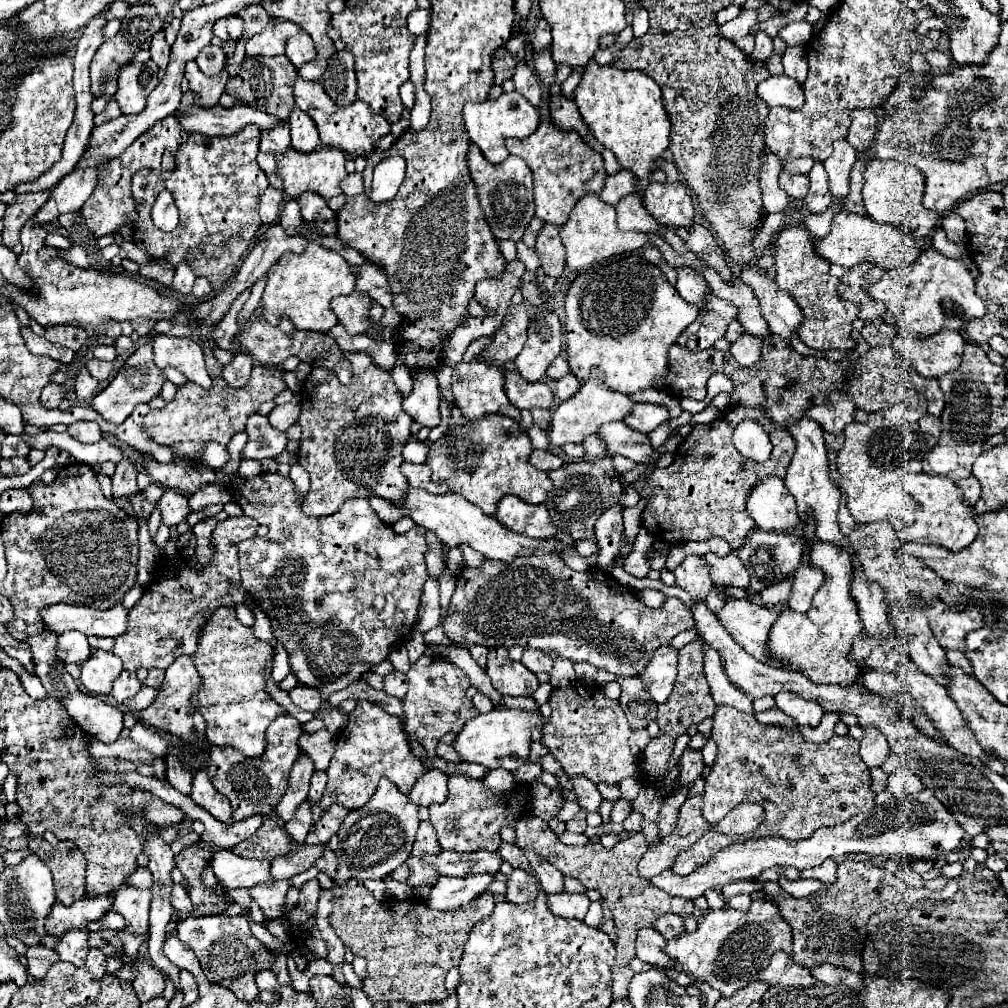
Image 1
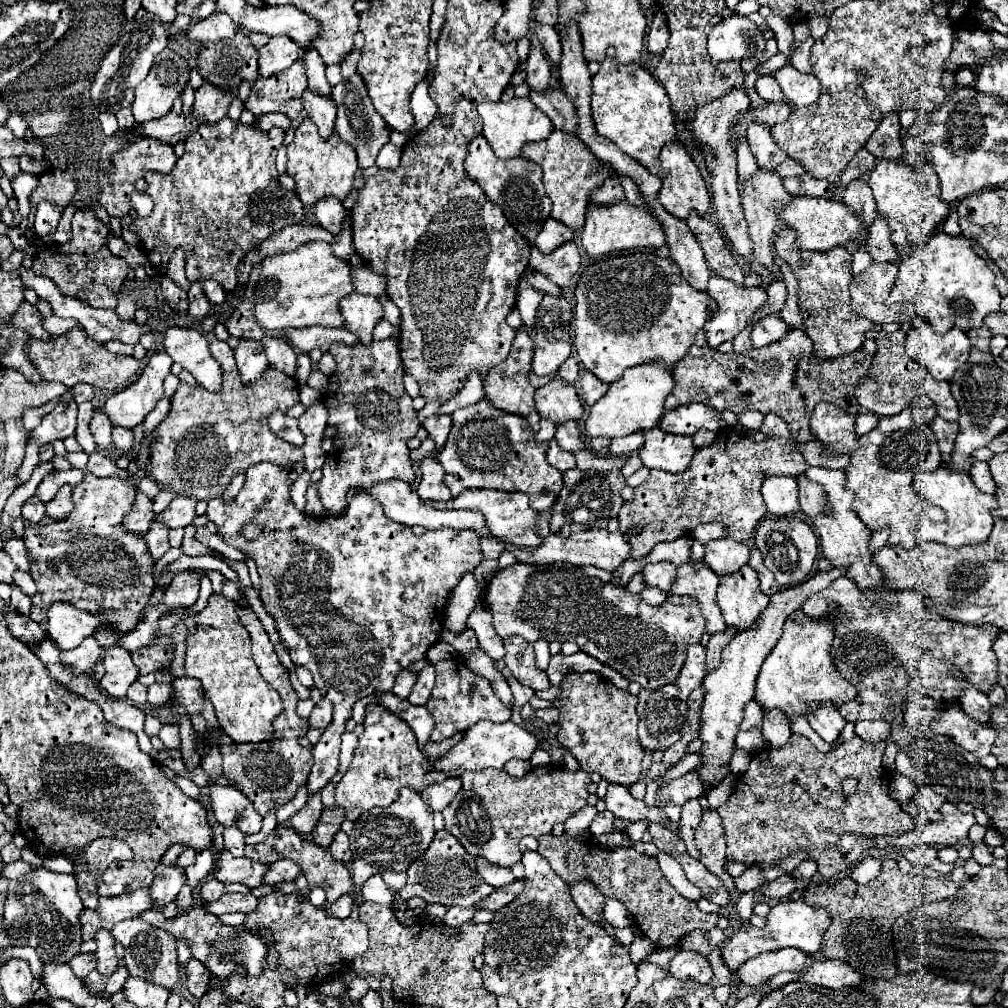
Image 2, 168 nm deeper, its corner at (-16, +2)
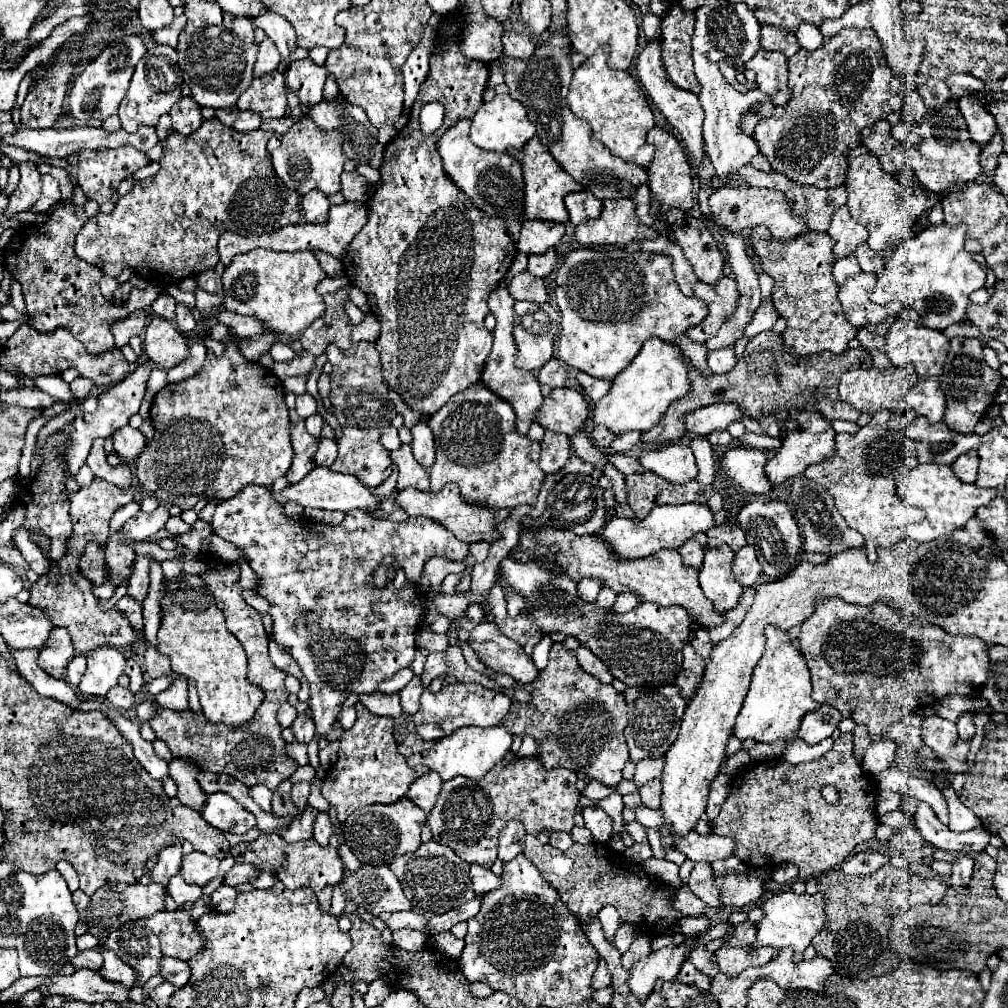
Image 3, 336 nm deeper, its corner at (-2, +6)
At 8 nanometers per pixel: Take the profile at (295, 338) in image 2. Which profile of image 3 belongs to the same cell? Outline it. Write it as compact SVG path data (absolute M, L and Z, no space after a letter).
M222 309L216 315L216 319L224 327L228 327L238 339L258 337L258 335L262 335L262 333L268 331L268 329L264 329L264 325L260 321L254 321L254 317L244 317L244 315L238 315L234 311L226 311L226 309Z

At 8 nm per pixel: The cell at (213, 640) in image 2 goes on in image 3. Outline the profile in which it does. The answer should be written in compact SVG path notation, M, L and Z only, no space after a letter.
M164 579L164 597L160 601L162 607L162 625L158 629L158 653L170 659L172 671L180 673L188 679L196 681L196 689L200 695L204 717L210 723L226 723L230 727L236 727L240 723L250 721L250 717L256 713L258 705L262 703L264 693L256 685L248 685L246 681L246 655L238 639L228 631L224 613L214 605L206 603L202 599L202 591L210 591L206 585L176 585L176 579Z

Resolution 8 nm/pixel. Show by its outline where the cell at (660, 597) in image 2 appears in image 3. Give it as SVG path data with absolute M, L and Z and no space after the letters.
M622 593L622 595L618 595L612 611L614 613L626 613L626 611L632 611L636 605L638 605L638 597L634 597L630 593Z

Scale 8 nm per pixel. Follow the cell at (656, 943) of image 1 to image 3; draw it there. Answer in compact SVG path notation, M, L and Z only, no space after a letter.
M686 961L686 965L682 965L678 981L686 983L686 985L694 985L694 987L704 989L704 991L710 989L710 977L706 977L702 971L698 971L690 961Z

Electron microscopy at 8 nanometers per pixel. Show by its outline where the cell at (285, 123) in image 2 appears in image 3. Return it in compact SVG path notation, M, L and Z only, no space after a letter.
M240 111L238 113L238 119L234 121L234 129L236 131L242 131L242 133L250 133L254 129L260 127L260 119L258 119L258 113L250 113L250 111Z

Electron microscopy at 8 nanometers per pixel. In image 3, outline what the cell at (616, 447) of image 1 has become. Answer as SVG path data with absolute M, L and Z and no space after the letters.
M672 443L664 445L658 451L644 449L642 457L638 459L644 469L672 481L672 483L688 483L694 481L698 475L696 459L690 447Z

